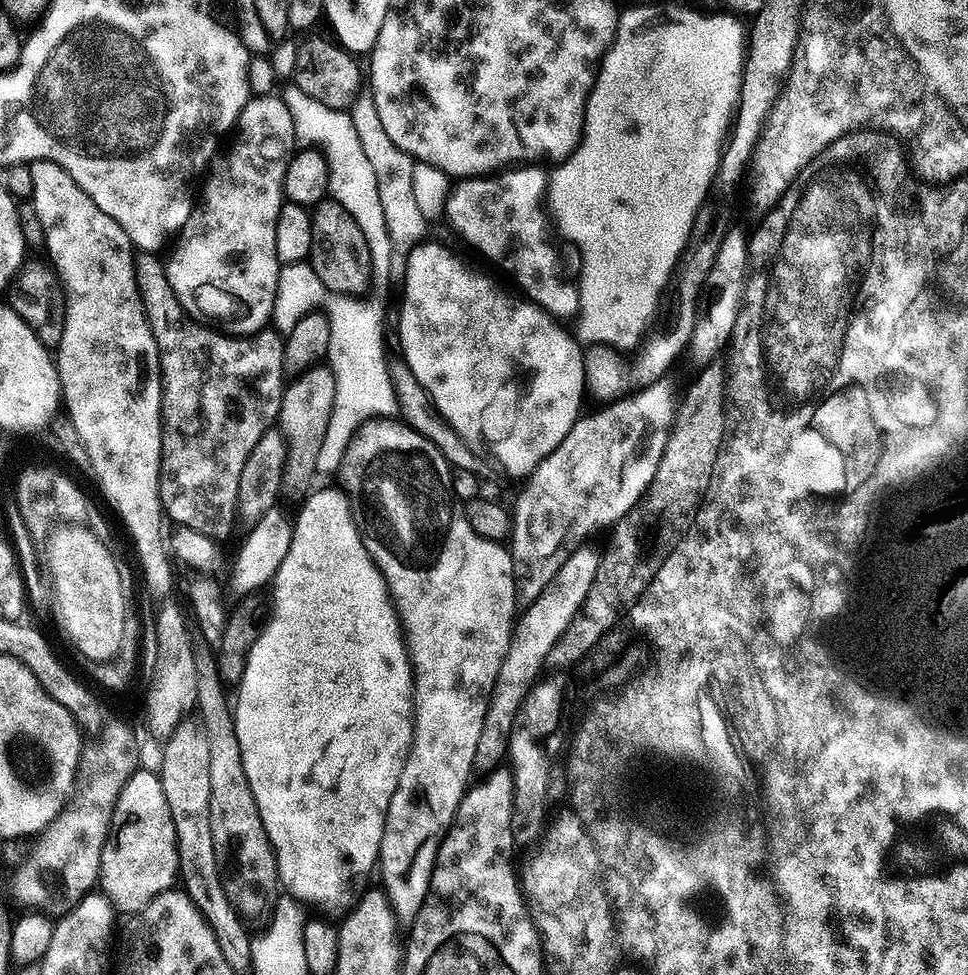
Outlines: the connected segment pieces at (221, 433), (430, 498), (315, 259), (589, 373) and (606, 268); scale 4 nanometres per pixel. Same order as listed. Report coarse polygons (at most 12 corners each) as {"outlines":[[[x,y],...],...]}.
{"outlines":[[[143,289],[160,351],[160,506],[223,542],[280,419],[284,341]],[[399,419],[339,487],[412,664],[382,891],[410,926],[518,616],[512,553]],[[333,198],[311,209],[307,263],[330,292],[369,291],[370,252]],[[693,317],[656,332],[627,364],[612,346],[584,354],[584,387],[611,402],[657,380],[685,349]],[[619,13],[546,200],[581,342],[643,332],[740,103],[746,28]]]}

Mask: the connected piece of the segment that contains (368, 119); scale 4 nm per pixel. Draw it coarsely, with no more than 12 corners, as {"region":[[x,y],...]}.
{"region":[[371,91],[350,113],[378,182],[389,231],[390,274],[408,255],[430,221],[414,198],[417,161],[390,142]]}

